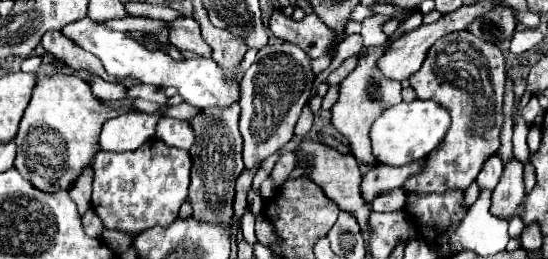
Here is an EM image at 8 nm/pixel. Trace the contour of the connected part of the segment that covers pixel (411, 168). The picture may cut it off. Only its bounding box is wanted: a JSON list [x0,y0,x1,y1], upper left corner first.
[362,159,426,205]

